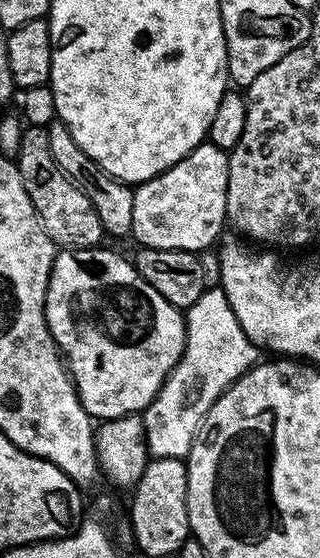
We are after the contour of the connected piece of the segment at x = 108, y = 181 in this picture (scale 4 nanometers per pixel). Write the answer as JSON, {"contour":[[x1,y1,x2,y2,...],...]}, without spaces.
{"contour":[[58,118,47,125,46,130,49,138,49,154,53,154,53,162,86,194,89,202,93,202,93,210,97,210,97,218,101,218,104,233,108,237,130,237,135,197,132,185,122,184,119,180,114,180,105,170,101,170,101,166,97,166,97,162,93,162,93,158,89,158,89,154,85,154,85,150,81,150,77,142,73,142,73,134,69,134,67,127]]}

